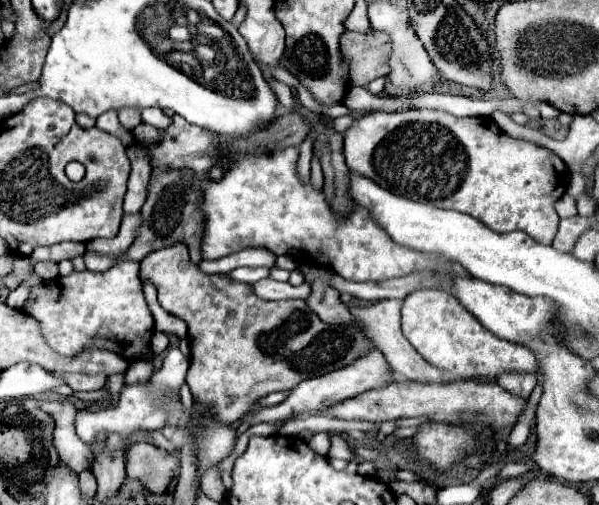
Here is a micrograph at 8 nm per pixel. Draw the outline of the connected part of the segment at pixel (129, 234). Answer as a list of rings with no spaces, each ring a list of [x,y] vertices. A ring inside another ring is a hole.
[[[123,213],[119,233],[115,237],[98,238],[86,243],[86,251],[117,257],[117,263],[109,271],[74,271],[71,275],[55,277],[51,281],[41,279],[31,287],[29,301],[23,309],[39,321],[41,335],[53,351],[65,357],[75,357],[81,351],[107,349],[127,361],[137,361],[151,351],[149,343],[155,325],[143,295],[139,263],[122,258],[137,237],[137,225],[141,225],[141,213]]]

